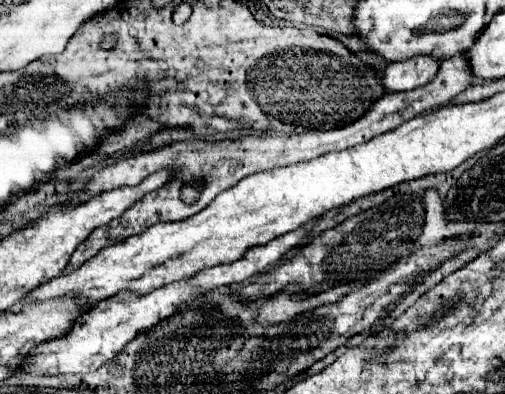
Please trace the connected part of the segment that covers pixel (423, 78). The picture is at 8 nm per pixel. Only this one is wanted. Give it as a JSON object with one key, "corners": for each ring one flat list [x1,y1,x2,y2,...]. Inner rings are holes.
{"corners":[[414,56,406,62,392,62,384,68,384,92,402,92,428,84,436,76,440,60,432,56]]}

